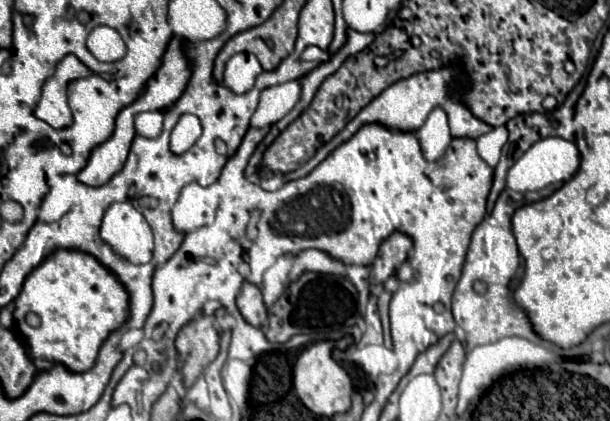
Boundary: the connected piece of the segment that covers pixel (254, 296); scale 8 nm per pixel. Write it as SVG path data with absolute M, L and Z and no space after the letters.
M244 283L240 295L236 297L236 305L242 313L242 317L254 325L254 327L268 327L268 313L266 313L266 305L262 301L262 293L256 285L248 285Z

